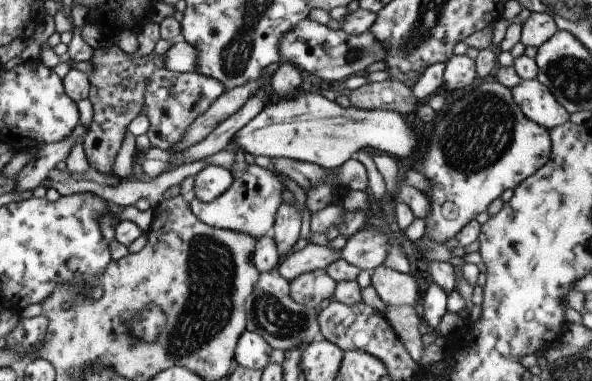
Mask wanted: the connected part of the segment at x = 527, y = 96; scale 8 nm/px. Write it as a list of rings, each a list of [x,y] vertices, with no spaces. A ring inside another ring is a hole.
[[[536,78],[520,80],[510,91],[518,109],[544,129],[558,127],[569,119],[570,114]]]

